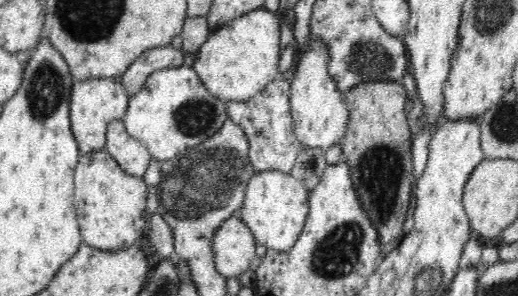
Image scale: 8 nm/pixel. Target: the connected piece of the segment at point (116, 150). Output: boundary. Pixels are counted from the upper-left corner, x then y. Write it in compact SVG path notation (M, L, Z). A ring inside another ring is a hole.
M123 120L110 121L104 149L126 173L136 177L143 177L152 158L149 151L126 131Z

